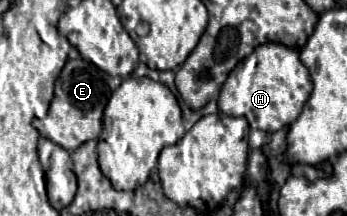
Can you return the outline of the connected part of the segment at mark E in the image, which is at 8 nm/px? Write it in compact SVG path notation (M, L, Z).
M69 59L57 79L55 97L51 101L49 113L45 119L35 119L33 125L39 131L41 137L51 139L53 143L61 145L67 151L75 151L79 145L83 145L89 139L97 139L103 127L103 111L113 95L113 91L119 87L123 79L111 77L93 63L85 59Z

